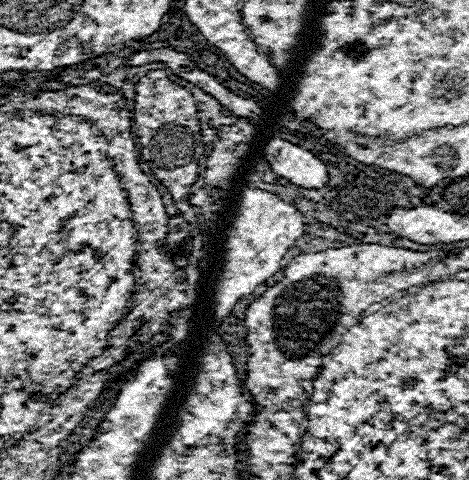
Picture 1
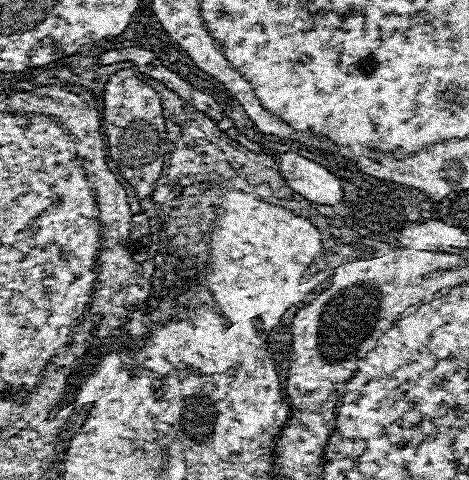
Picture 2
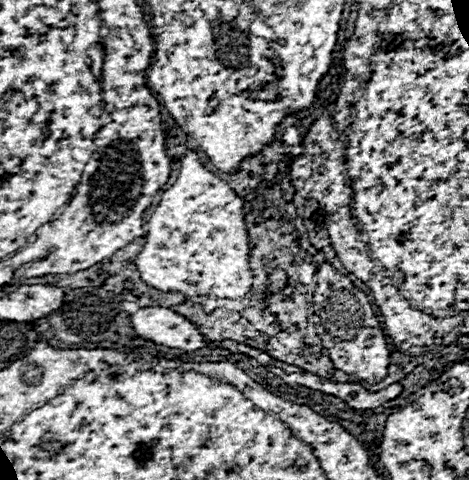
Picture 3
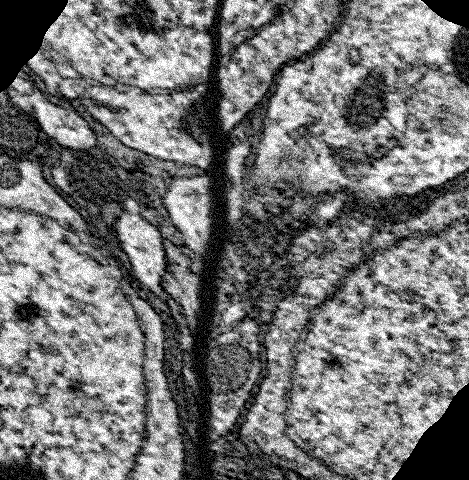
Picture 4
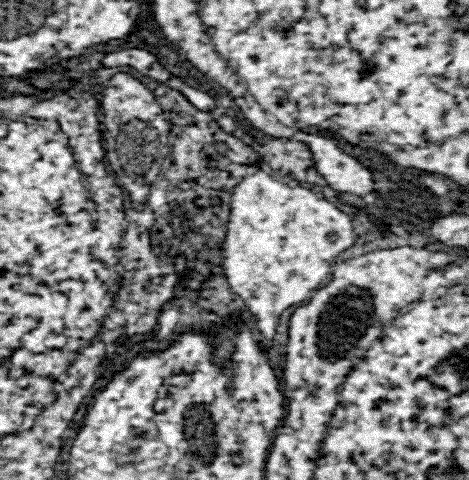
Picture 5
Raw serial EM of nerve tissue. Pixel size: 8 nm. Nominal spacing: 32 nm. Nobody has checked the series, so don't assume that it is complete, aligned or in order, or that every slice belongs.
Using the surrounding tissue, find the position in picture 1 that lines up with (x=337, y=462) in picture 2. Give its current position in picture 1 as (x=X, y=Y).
(x=309, y=462)

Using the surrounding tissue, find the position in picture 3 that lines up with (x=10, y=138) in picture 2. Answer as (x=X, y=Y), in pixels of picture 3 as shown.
(x=466, y=285)

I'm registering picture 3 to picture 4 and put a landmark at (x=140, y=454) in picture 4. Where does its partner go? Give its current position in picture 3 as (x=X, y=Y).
(x=322, y=463)

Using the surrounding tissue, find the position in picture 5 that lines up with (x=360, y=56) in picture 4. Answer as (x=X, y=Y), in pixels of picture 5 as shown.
(x=230, y=462)

